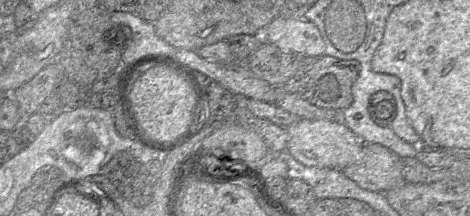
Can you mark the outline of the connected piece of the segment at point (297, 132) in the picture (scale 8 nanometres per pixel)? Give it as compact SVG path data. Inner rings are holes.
M298 119L287 132L286 152L308 167L343 170L359 160L365 144L342 121Z

